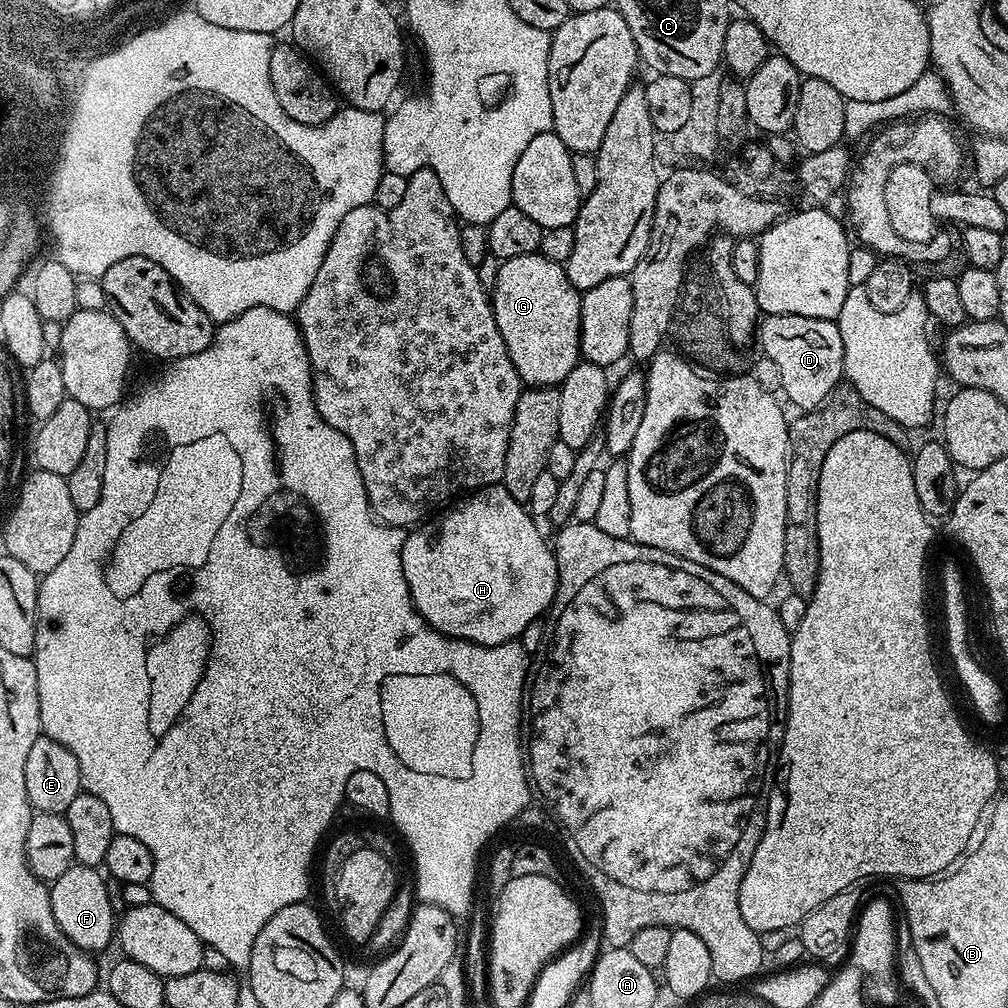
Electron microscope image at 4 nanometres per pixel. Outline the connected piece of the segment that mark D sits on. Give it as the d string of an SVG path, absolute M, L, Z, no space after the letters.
M765 315L758 325L758 344L759 340L769 362L776 367L776 372L780 375L780 384L784 387L789 402L797 404L800 410L819 409L836 385L841 383L844 376L844 347L840 326L836 320Z

